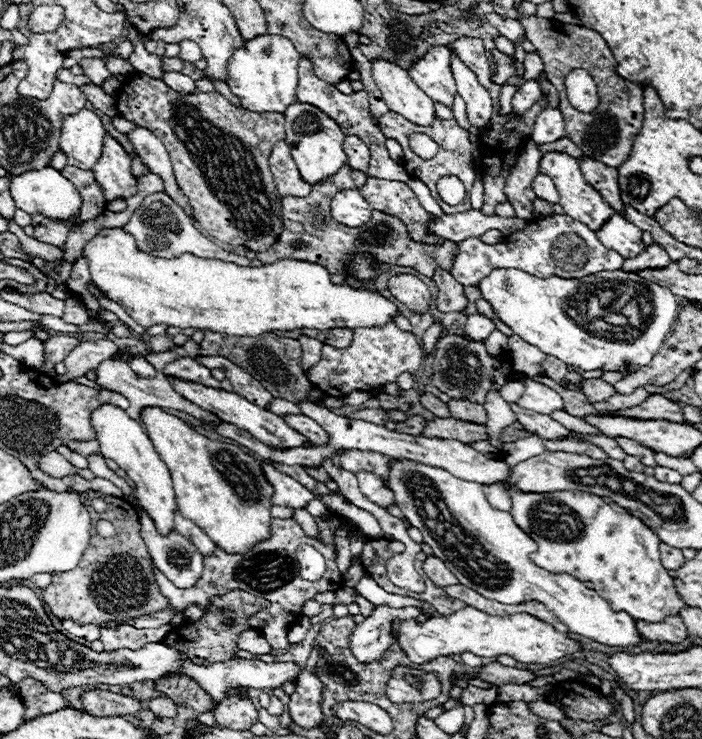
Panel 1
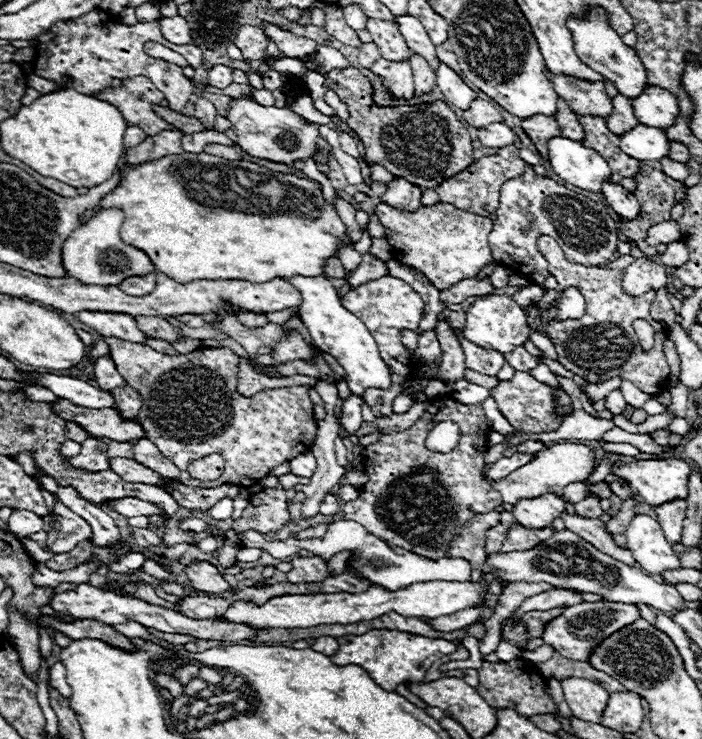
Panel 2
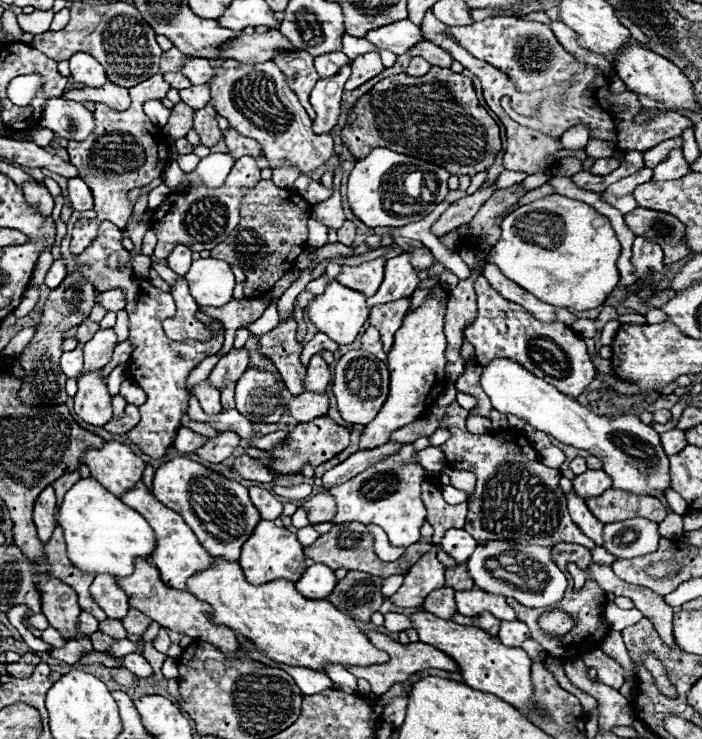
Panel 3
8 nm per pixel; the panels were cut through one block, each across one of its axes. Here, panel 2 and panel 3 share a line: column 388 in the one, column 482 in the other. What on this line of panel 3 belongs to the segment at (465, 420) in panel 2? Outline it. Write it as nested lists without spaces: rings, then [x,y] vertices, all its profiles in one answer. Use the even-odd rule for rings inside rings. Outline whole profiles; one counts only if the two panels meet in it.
[[[458,402],[446,408],[440,428],[450,430],[450,438],[440,446],[450,466],[470,472],[476,470],[478,482],[474,500],[468,504],[464,530],[474,536],[478,544],[490,540],[518,540],[522,546],[556,546],[568,542],[594,550],[594,542],[582,536],[570,520],[566,494],[558,486],[560,470],[544,466],[522,432],[470,434],[466,430],[466,410],[458,406]]]

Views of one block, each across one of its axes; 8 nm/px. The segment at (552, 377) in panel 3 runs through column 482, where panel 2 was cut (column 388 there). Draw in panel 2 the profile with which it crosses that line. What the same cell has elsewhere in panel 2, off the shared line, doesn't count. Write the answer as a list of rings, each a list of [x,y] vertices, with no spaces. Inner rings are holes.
[[[384,278],[384,280],[376,280],[372,284],[364,284],[356,290],[350,290],[344,298],[342,298],[344,308],[348,308],[354,316],[360,316],[360,320],[364,320],[364,324],[368,324],[368,330],[372,332],[372,336],[378,345],[379,353],[388,367],[396,374],[414,378],[424,366],[436,364],[440,368],[442,364],[442,350],[436,338],[436,332],[420,332],[418,324],[420,318],[424,314],[424,302],[420,298],[418,292],[414,292],[410,288],[410,284],[406,284],[404,280],[398,278]],[[402,330],[414,330],[418,334],[418,348],[414,352],[410,352],[404,344],[402,344]]]

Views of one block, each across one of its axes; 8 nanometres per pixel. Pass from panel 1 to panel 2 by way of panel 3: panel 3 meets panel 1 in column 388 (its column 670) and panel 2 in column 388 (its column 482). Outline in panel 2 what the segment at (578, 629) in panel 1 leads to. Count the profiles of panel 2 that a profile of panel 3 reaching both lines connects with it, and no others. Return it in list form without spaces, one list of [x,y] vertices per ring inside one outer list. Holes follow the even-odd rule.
[[[294,276],[290,282],[296,284],[296,288],[300,288],[302,296],[304,296],[304,304],[300,308],[300,320],[308,328],[314,344],[322,352],[332,354],[340,362],[340,366],[346,372],[352,394],[362,396],[362,392],[366,392],[366,388],[382,388],[382,390],[390,388],[392,386],[390,370],[388,370],[386,362],[380,358],[378,346],[376,346],[372,334],[352,312],[348,312],[342,306],[330,280],[326,276],[314,276],[314,278]]]

